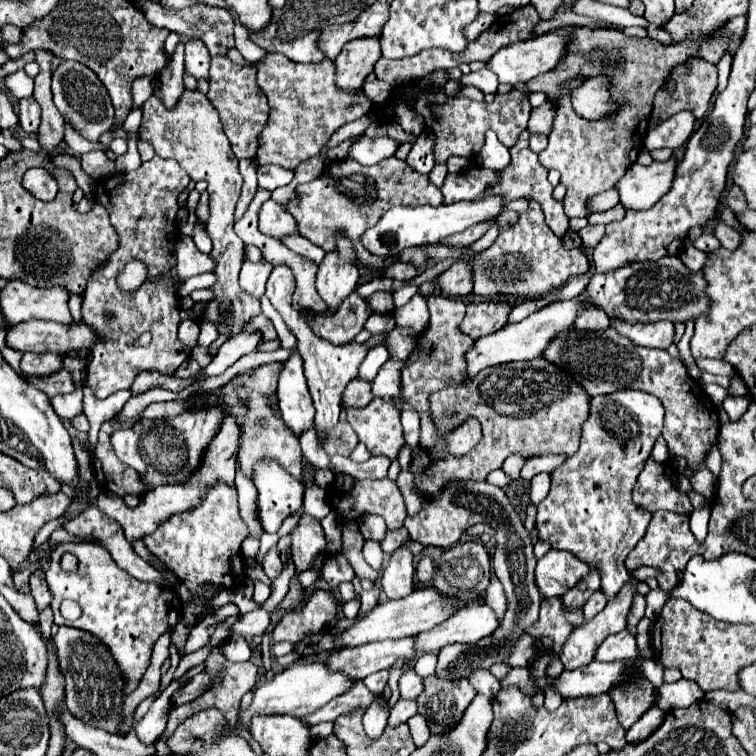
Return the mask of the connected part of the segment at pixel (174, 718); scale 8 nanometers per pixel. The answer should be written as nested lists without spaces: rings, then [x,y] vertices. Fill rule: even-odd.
[[[219,647],[209,653],[209,657],[207,657],[207,661],[205,661],[205,669],[207,669],[213,677],[219,677],[219,681],[213,685],[213,689],[209,689],[207,693],[203,693],[203,695],[197,697],[195,701],[189,701],[189,703],[185,703],[185,705],[177,705],[177,707],[173,707],[173,709],[169,711],[169,721],[167,721],[167,729],[165,729],[167,735],[171,735],[171,733],[175,731],[175,727],[177,727],[179,723],[183,723],[189,715],[199,713],[199,711],[203,711],[203,709],[211,709],[211,707],[219,709],[219,711],[227,717],[229,723],[235,723],[235,717],[237,717],[237,713],[239,713],[239,705],[241,705],[243,695],[245,695],[247,691],[251,691],[251,689],[255,687],[255,681],[257,681],[257,667],[255,667],[253,663],[231,663],[231,661],[227,661],[227,659],[221,655]]]

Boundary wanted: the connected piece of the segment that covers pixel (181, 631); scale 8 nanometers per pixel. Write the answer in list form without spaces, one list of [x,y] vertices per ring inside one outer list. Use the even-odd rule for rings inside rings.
[[[179,621],[179,623],[175,625],[173,633],[171,633],[171,639],[173,639],[173,643],[175,643],[175,647],[177,647],[179,653],[183,653],[183,645],[185,645],[187,637],[189,637],[189,629],[183,625],[183,621]]]

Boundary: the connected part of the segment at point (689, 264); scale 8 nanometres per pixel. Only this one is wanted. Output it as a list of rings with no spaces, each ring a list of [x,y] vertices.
[[[687,239],[687,243],[683,245],[683,251],[681,251],[677,257],[681,259],[681,263],[683,263],[689,271],[697,273],[697,271],[701,271],[701,269],[703,269],[703,263],[706,263],[707,260],[707,253],[703,253],[703,251],[695,249],[695,247],[693,247],[693,243]]]

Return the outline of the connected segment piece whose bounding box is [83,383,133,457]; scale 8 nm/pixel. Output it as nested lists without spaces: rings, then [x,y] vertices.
[[[87,383],[83,385],[83,413],[87,415],[87,419],[91,423],[91,429],[87,433],[87,437],[89,437],[87,443],[89,443],[89,449],[91,449],[91,457],[93,457],[95,445],[97,445],[97,433],[99,433],[101,425],[105,421],[109,421],[111,417],[115,417],[132,396],[131,390],[127,389],[117,391],[104,400],[97,399],[95,401]]]

